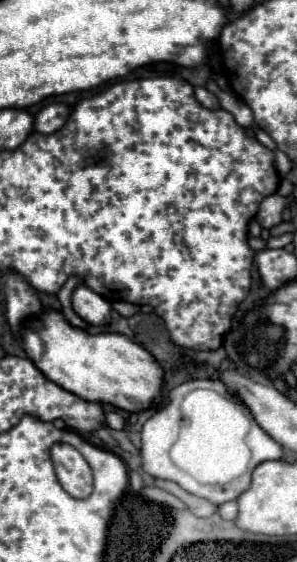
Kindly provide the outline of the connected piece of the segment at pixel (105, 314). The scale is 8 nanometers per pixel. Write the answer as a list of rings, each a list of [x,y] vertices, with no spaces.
[[[77,285],[73,291],[73,309],[75,313],[89,325],[107,325],[111,321],[111,305],[97,293],[93,293],[87,285]]]

